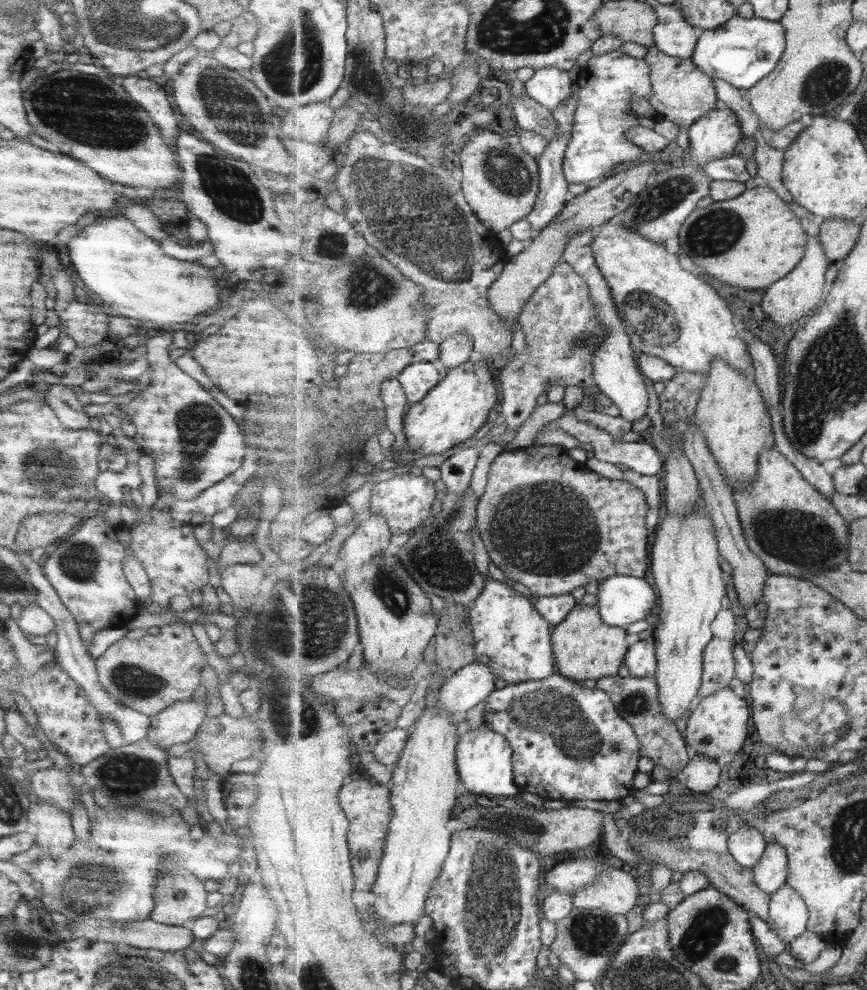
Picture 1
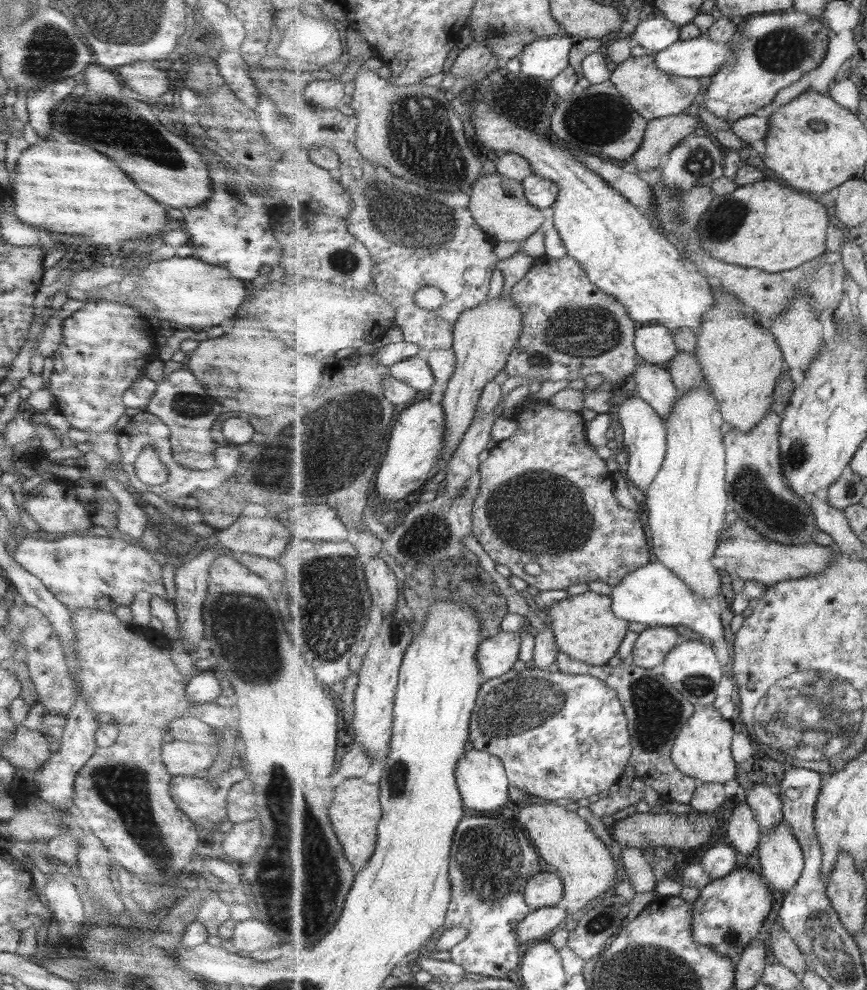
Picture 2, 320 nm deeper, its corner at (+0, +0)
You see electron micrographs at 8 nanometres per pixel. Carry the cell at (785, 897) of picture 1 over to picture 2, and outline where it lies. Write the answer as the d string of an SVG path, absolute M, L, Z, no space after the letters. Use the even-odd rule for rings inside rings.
M787 819L770 833L761 835L758 856L763 877L781 894L789 894L803 876L804 850Z

